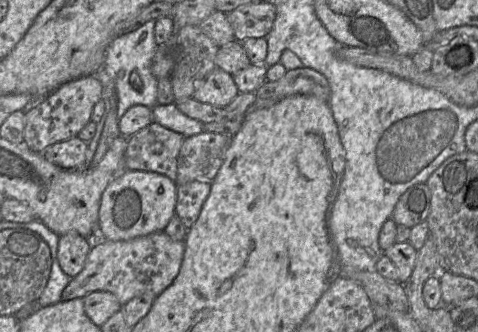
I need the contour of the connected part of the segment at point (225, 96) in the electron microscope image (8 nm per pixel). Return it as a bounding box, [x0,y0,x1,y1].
[193,67,239,108]

